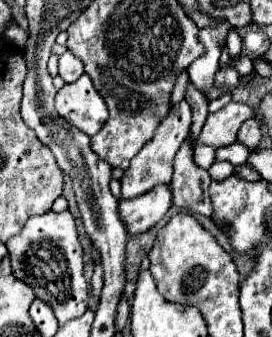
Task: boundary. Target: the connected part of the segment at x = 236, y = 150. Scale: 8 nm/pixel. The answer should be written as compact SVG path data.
M235 142L235 144L227 146L227 148L223 148L223 152L217 152L217 160L227 160L233 166L245 164L247 158L249 158L249 150L241 142Z

